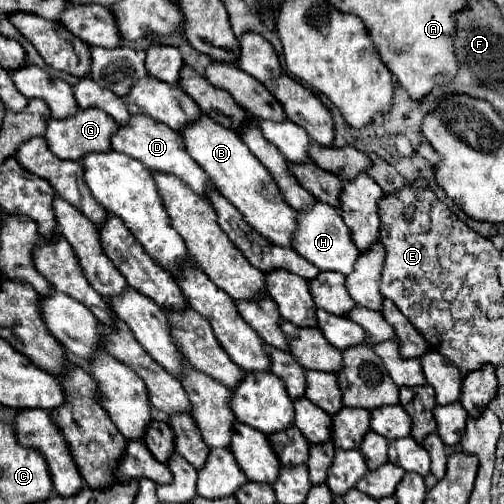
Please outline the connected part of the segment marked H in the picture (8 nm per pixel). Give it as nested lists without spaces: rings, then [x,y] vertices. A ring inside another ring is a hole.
[[[315,201],[309,209],[297,211],[297,225],[293,231],[293,249],[317,265],[321,271],[339,271],[343,275],[349,275],[353,271],[353,265],[359,257],[359,249],[351,241],[349,229],[341,219],[341,213],[337,207],[331,207],[323,201]]]

